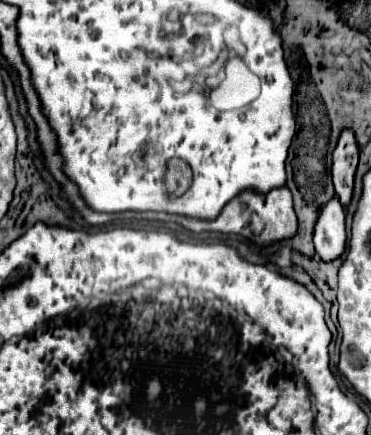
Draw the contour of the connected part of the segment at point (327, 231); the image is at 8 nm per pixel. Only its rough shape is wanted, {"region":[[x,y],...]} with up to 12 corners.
{"region":[[338,197],[320,207],[314,247],[336,259],[346,245],[344,207]]}

